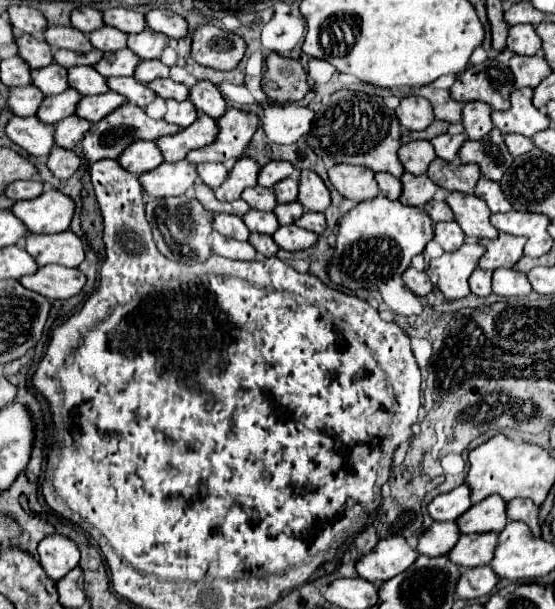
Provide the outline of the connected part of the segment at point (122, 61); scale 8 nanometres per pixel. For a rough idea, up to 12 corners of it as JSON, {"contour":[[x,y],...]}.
{"contour":[[127,48],[103,54],[93,68],[105,78],[133,76],[139,58]]}

